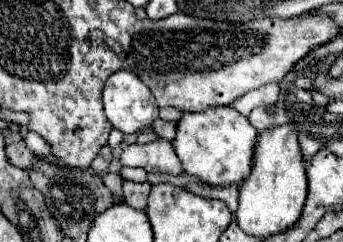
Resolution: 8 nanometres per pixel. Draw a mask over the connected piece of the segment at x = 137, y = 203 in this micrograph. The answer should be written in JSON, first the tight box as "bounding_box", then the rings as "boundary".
{"bounding_box":[125,180,151,210],"boundary":[[[125,180],[125,202],[133,208],[139,208],[139,210],[145,210],[147,206],[147,198],[149,198],[149,192],[151,192],[151,184],[149,182],[143,182],[143,184],[137,184],[137,182],[129,182]]]}

